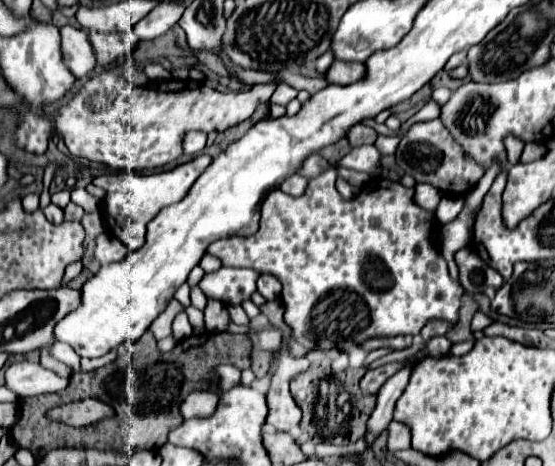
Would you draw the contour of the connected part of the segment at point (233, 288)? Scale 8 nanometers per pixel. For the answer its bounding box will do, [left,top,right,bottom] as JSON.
[200,268,258,304]

